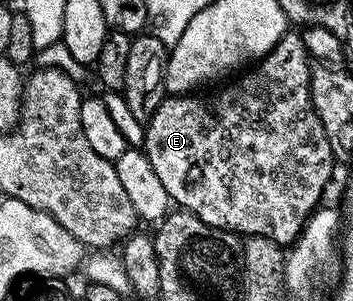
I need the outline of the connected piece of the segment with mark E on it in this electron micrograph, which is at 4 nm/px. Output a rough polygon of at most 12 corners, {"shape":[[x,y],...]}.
{"shape":[[301,33],[144,153],[214,230],[293,246],[336,169]]}

